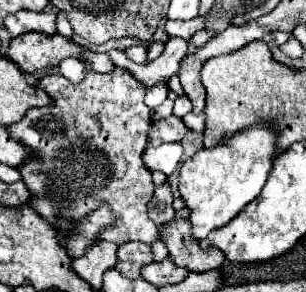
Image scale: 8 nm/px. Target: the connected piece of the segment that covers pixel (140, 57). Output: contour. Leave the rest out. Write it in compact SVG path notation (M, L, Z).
M139 44L139 46L131 46L131 48L127 48L127 50L125 50L127 58L135 60L137 64L149 64L149 62L151 62L151 60L147 58L147 52L149 52L149 48L147 48L145 44Z

